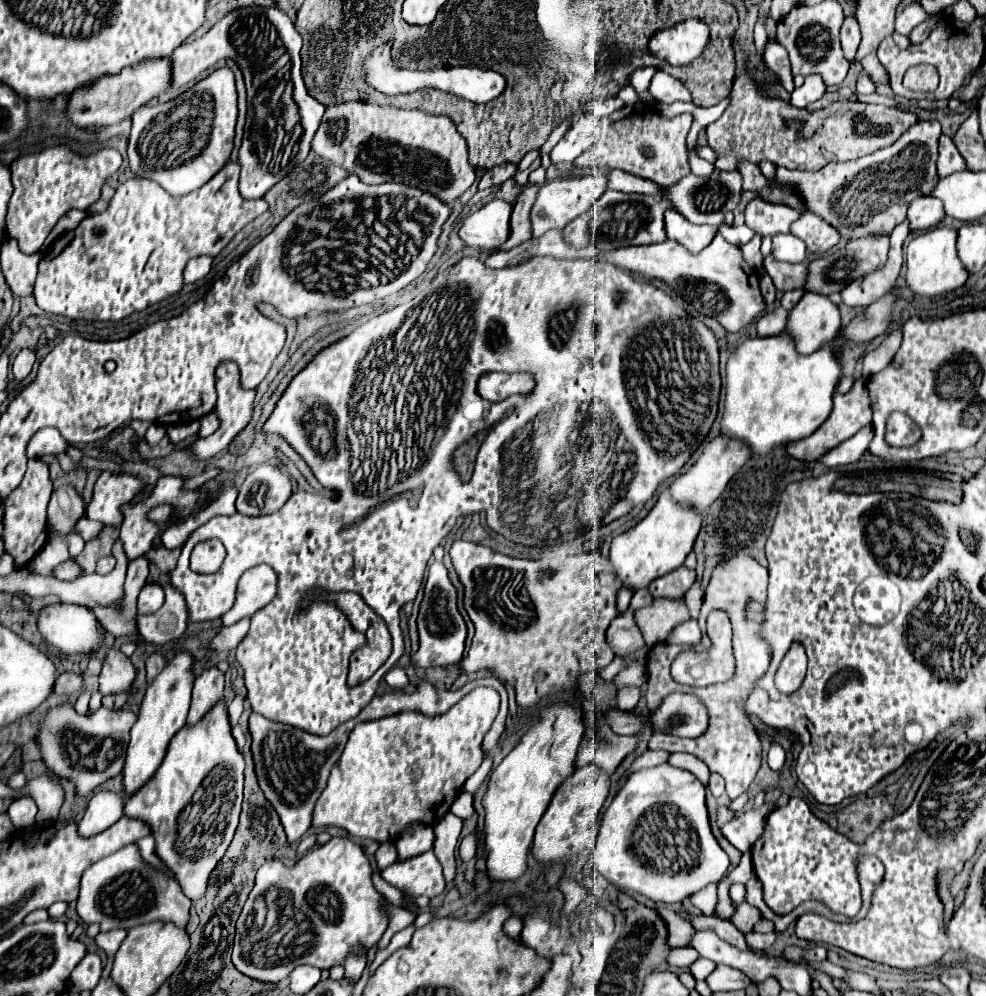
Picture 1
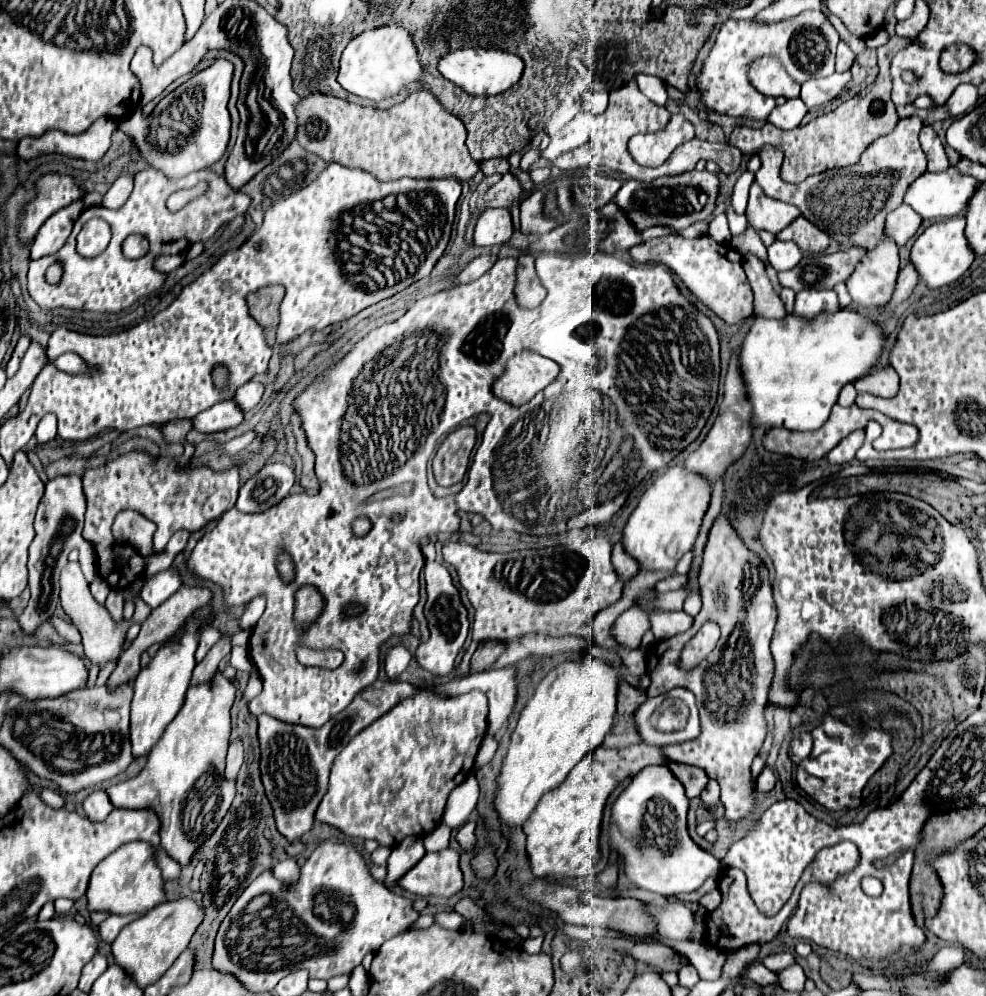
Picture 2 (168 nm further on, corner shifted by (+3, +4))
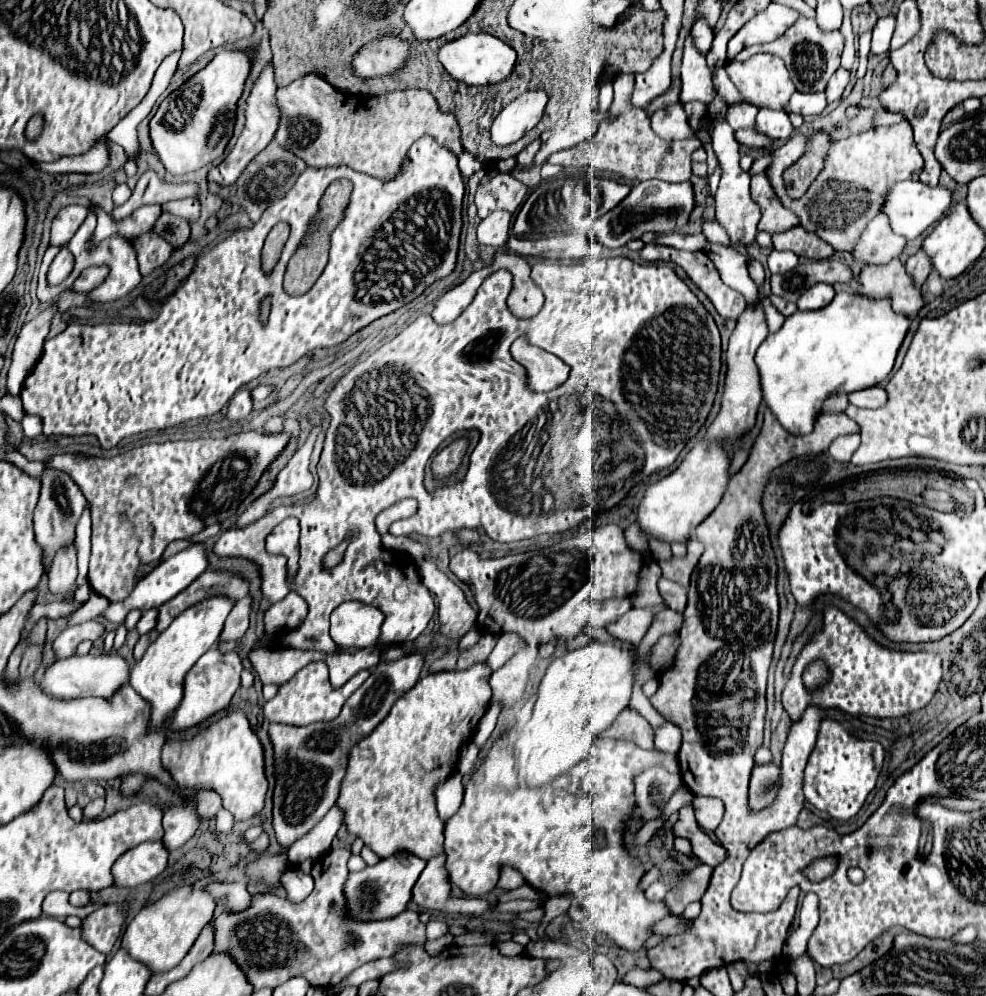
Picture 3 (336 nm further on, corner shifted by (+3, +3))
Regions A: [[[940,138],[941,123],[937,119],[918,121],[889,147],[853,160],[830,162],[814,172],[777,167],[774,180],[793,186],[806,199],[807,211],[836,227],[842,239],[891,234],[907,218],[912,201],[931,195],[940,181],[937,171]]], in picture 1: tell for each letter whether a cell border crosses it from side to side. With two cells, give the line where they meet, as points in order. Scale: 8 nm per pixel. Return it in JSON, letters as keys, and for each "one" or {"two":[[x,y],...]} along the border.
{"A":"one"}

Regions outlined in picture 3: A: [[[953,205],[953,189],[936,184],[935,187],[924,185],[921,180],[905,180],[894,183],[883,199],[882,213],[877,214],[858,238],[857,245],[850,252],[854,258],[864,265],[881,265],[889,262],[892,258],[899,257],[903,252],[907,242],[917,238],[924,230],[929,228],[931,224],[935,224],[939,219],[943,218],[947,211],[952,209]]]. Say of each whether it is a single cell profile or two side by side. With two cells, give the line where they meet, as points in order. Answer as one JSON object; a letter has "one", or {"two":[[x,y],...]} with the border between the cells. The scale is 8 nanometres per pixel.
{"A":{"two":[[882,213],[888,218],[889,227],[892,231],[900,234],[907,241]]}}

